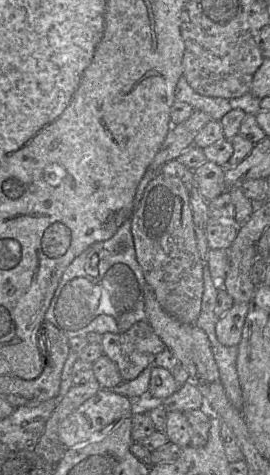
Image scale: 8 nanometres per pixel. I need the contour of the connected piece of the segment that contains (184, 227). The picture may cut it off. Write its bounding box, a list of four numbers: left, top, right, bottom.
[130,172,204,324]

